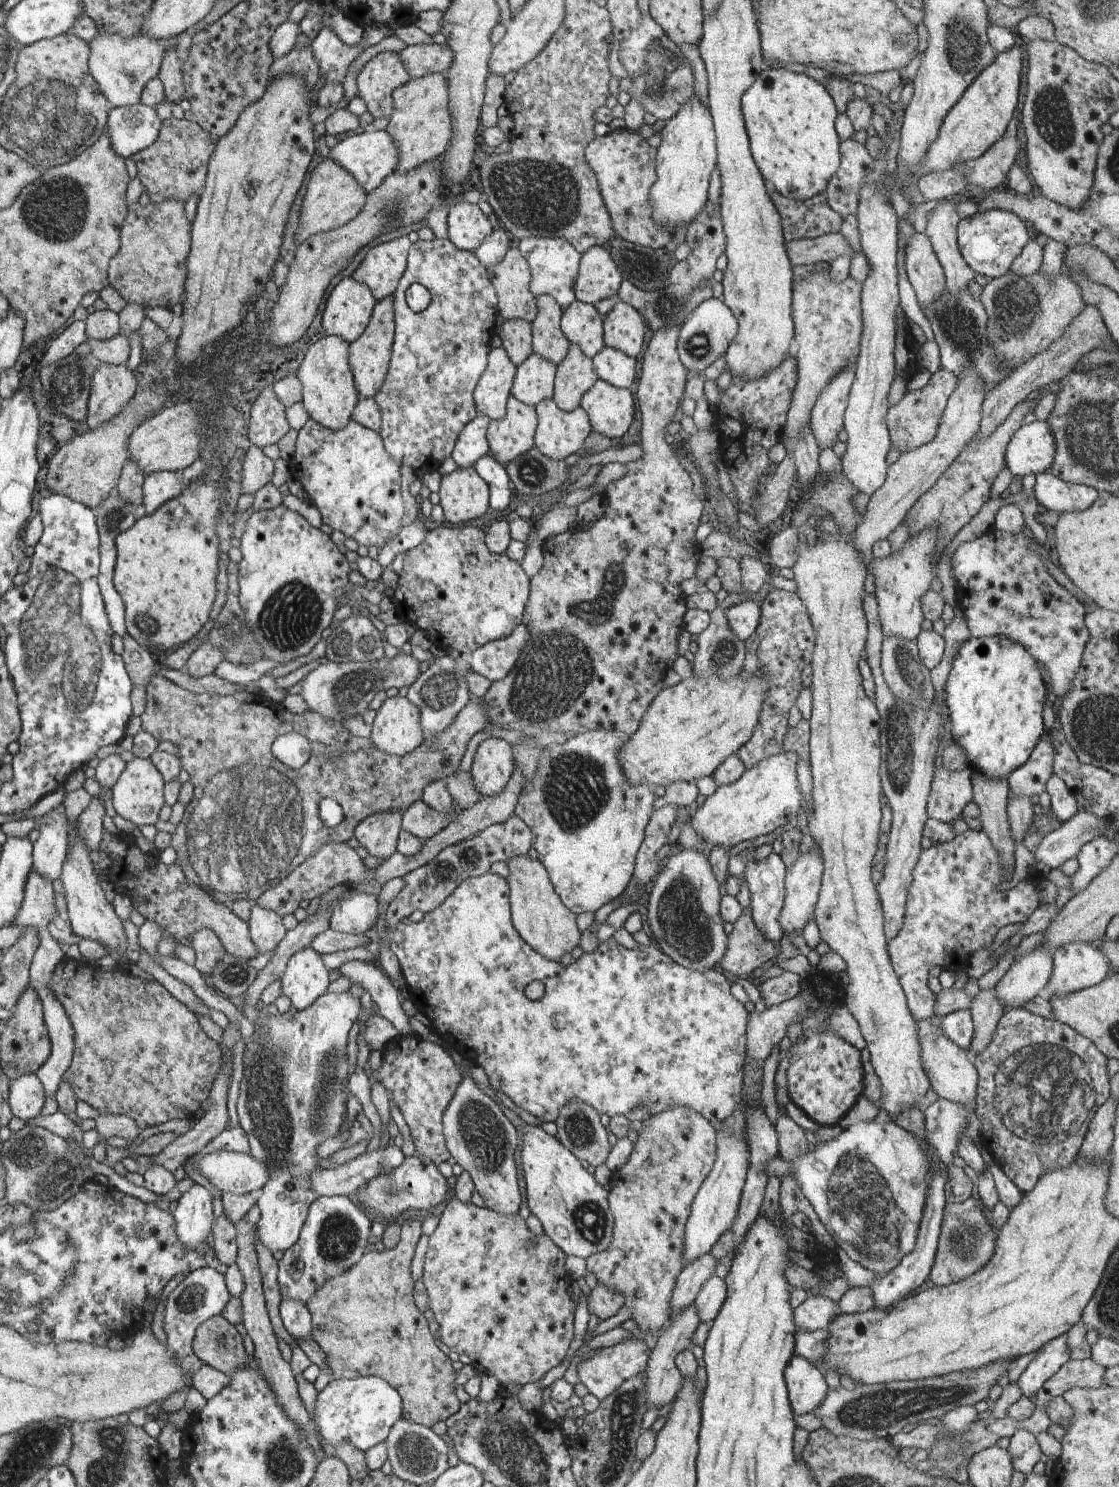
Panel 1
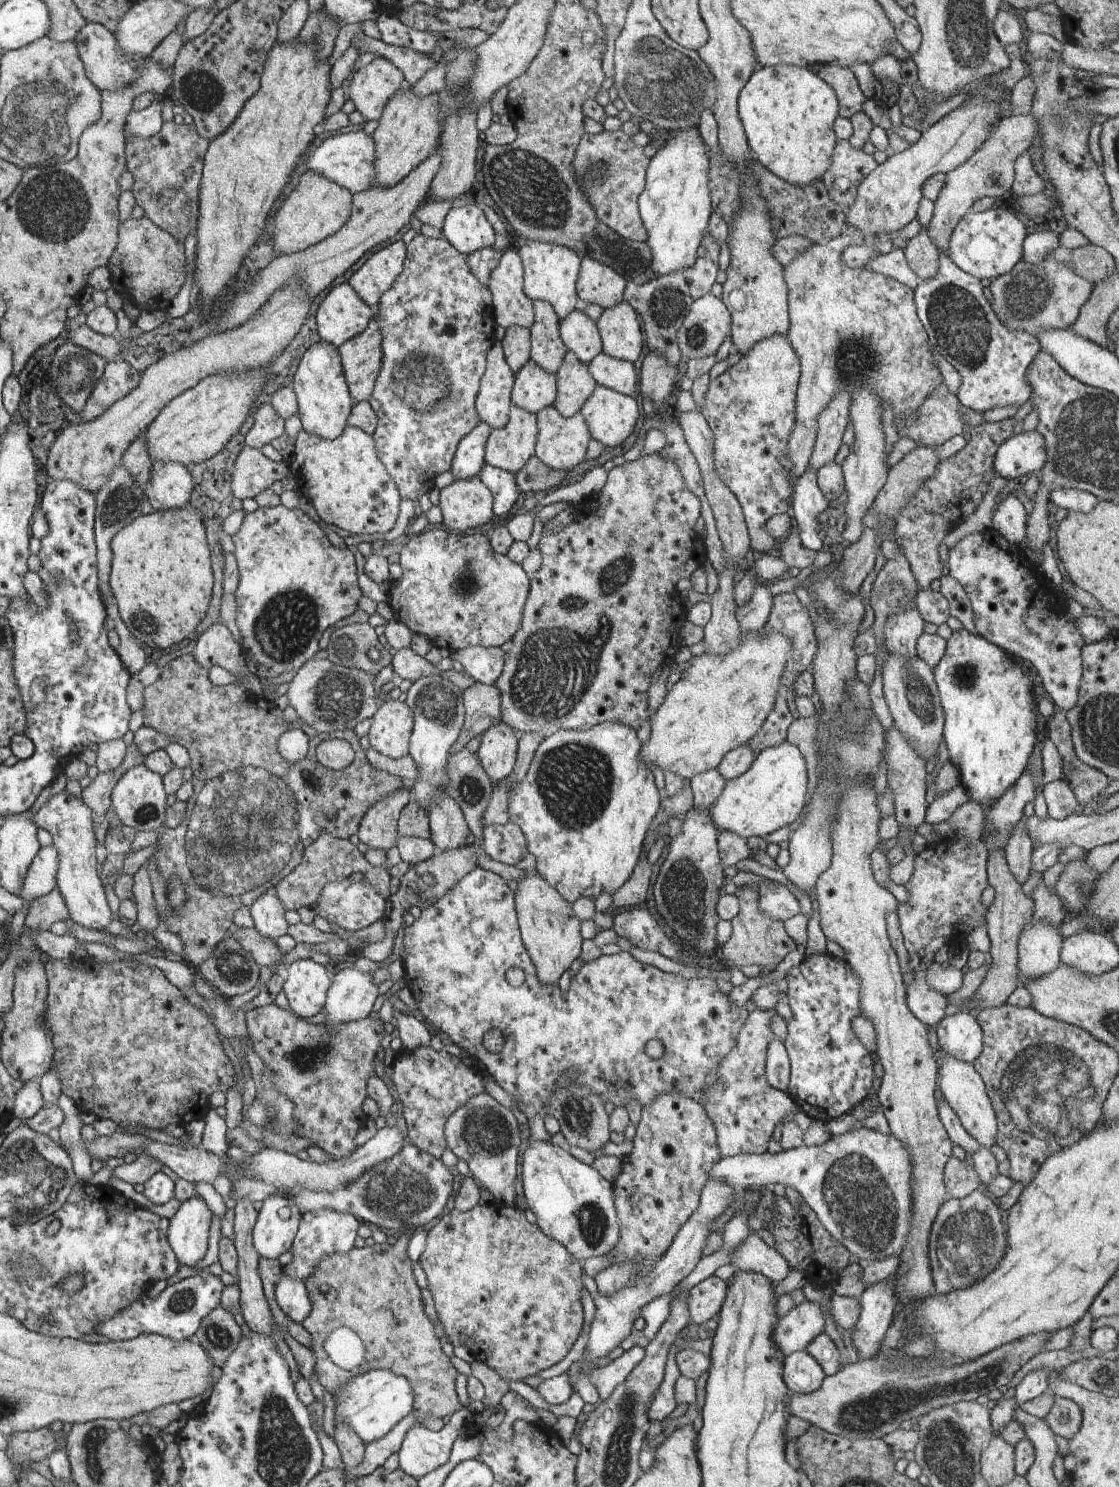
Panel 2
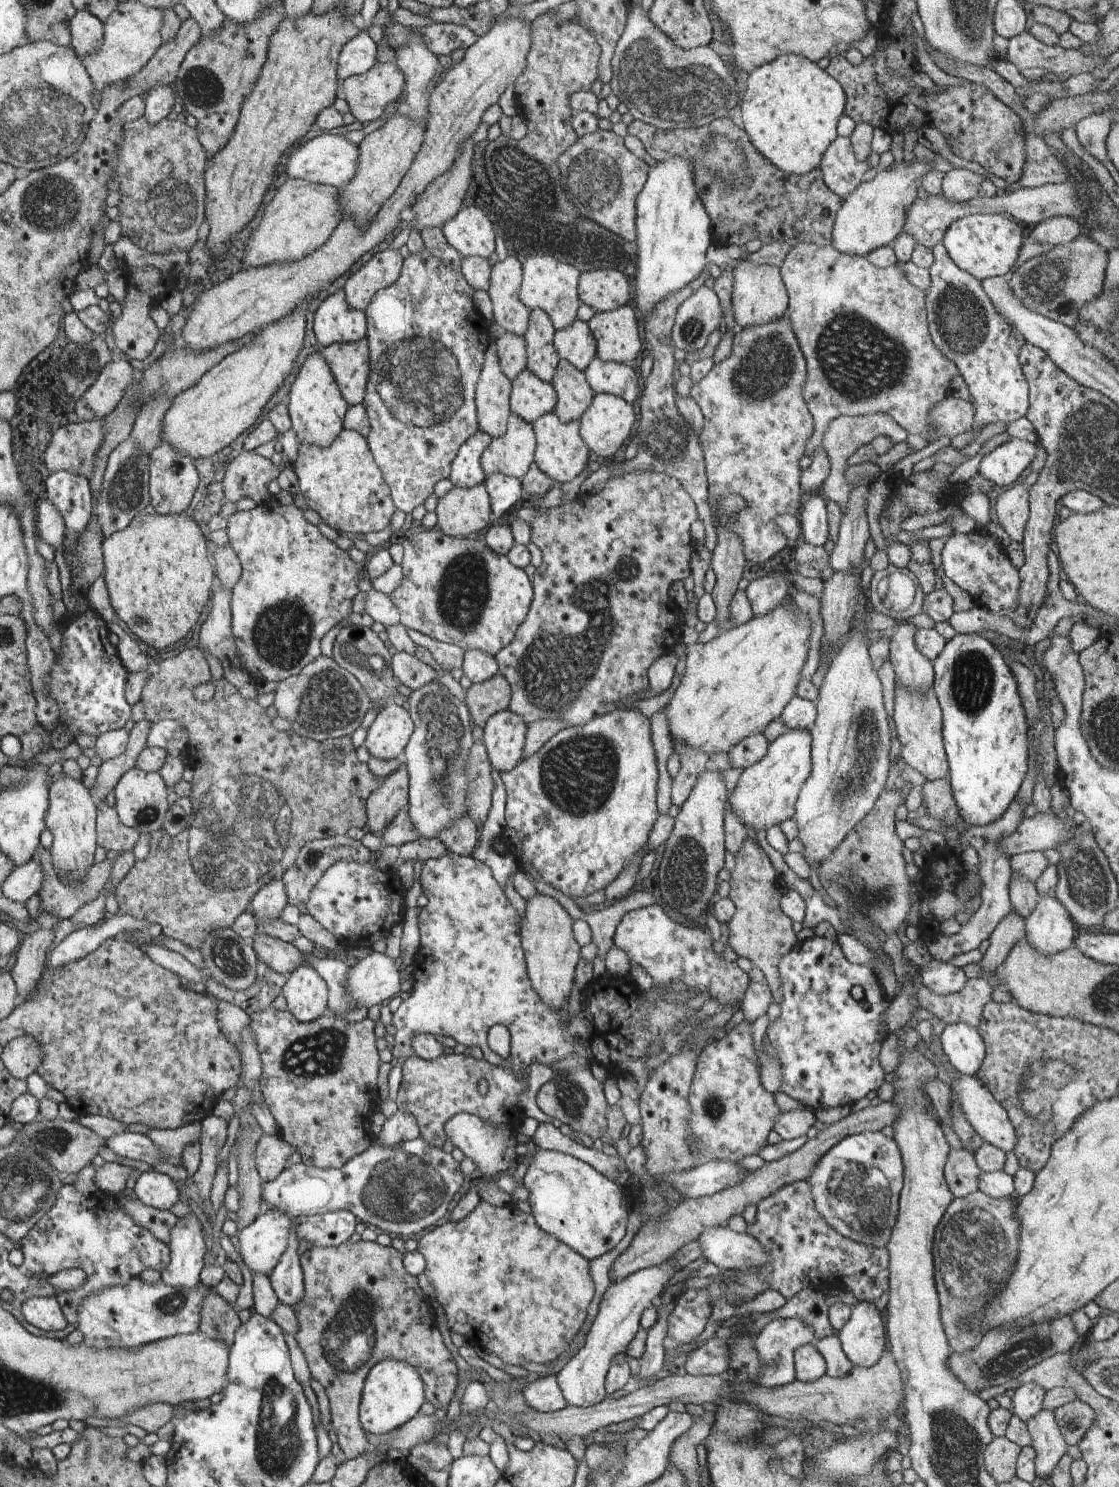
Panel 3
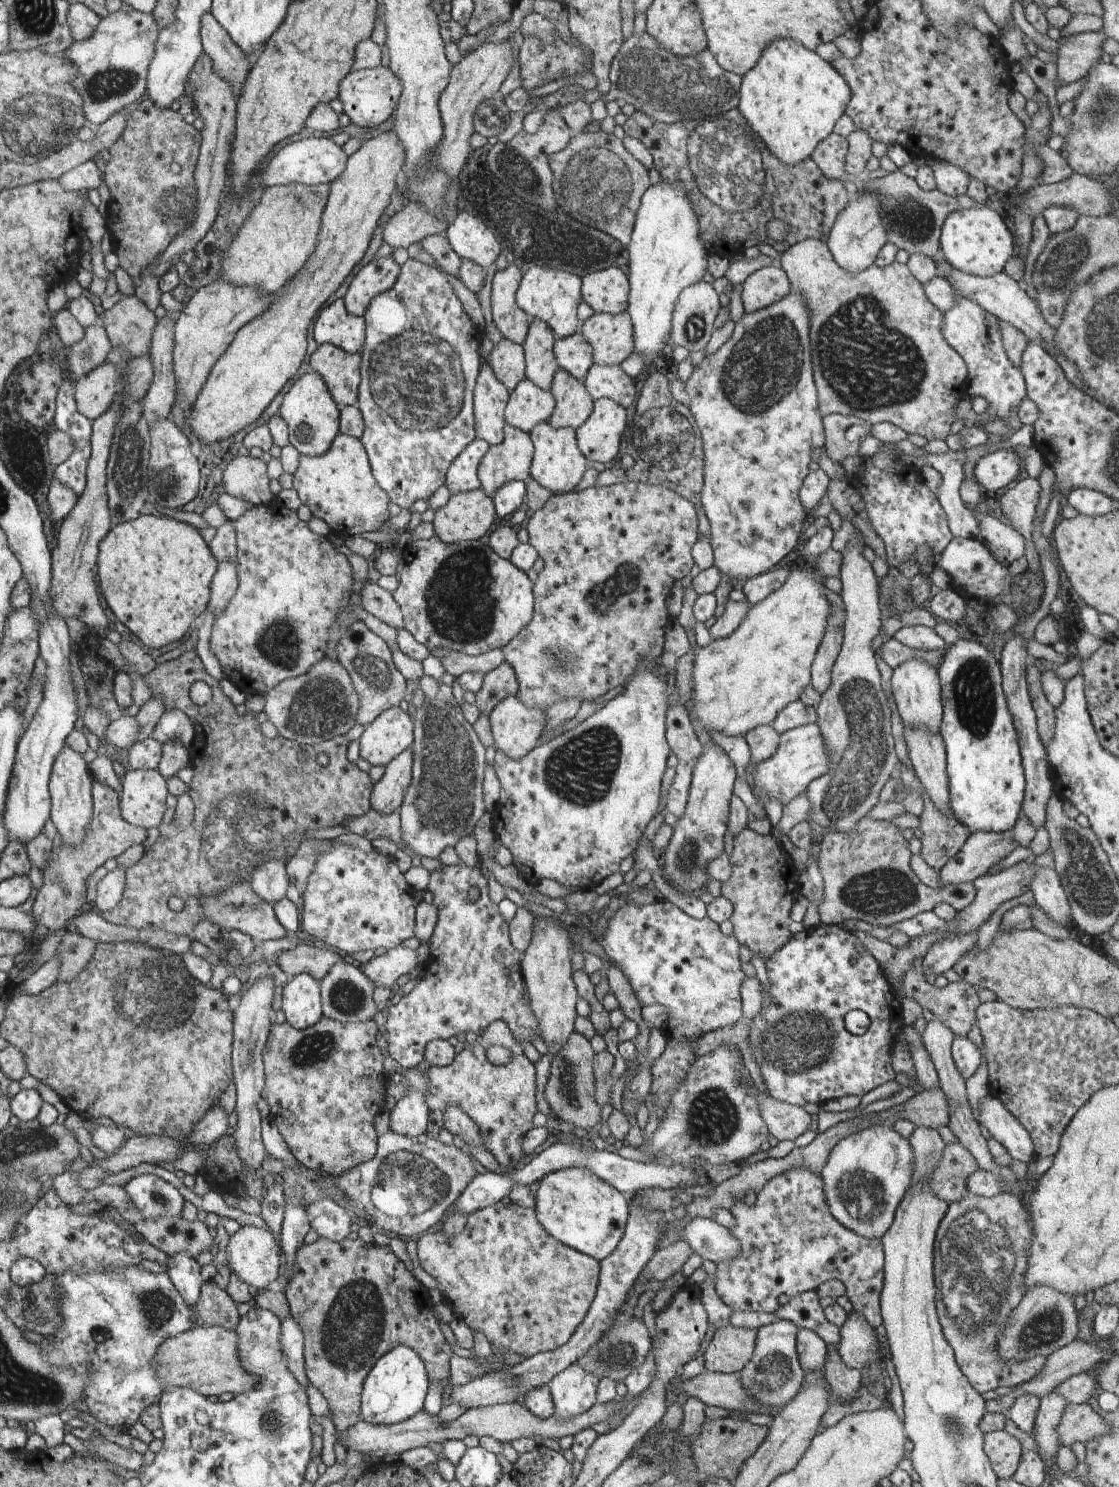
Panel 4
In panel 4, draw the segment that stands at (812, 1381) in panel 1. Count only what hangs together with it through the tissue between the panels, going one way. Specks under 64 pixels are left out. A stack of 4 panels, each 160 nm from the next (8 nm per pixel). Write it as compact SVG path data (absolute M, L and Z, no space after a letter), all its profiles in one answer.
M798 1328L795 1348L799 1365L804 1373L825 1367L827 1346L811 1330Z

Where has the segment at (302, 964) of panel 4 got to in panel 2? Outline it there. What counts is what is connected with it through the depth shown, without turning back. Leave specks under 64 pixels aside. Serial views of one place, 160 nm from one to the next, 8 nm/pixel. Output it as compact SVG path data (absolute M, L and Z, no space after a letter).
M235 927L230 936L241 944L243 950L251 954L251 958L258 967L274 968L283 959L276 944L276 940L265 938L260 932L251 928Z

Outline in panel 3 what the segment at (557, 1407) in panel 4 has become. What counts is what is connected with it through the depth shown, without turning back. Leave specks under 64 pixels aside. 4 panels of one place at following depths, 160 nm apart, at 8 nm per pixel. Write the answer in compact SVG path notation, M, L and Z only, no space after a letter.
M668 1257L660 1265L636 1270L621 1280L610 1283L599 1300L597 1314L588 1328L585 1344L555 1375L557 1386L566 1405L589 1407L606 1398L604 1378L611 1366L611 1358L615 1354L625 1352L639 1328L641 1313L657 1301L663 1293L663 1287L676 1271L674 1258Z

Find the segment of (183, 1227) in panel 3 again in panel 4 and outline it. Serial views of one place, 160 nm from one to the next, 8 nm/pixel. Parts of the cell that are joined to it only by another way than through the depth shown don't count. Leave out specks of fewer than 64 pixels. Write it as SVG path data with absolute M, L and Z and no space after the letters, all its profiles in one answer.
M179 1252L179 1254L169 1257L165 1266L167 1268L165 1273L168 1278L172 1279L173 1287L176 1287L180 1292L181 1299L187 1306L192 1308L193 1316L197 1317L195 1305L202 1284L200 1267L197 1262L187 1252Z

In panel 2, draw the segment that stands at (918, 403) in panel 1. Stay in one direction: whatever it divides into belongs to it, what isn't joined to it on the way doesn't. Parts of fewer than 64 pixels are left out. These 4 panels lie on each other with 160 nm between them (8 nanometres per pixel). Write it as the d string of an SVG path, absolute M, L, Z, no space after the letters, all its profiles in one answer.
M941 383L937 388L933 388L933 392L925 398L913 414L909 414L903 420L894 418L893 426L895 426L899 437L913 440L917 447L936 448L956 435L965 435L968 425L961 418L961 408L962 405L956 395L949 392L945 384Z

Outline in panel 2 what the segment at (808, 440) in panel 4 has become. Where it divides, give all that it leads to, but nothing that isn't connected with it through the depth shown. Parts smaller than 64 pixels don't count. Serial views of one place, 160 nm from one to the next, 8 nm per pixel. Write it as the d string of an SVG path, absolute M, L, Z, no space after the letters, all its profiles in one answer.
M773 334L755 342L753 348L749 348L749 352L745 352L737 364L709 380L701 408L698 409L713 434L713 472L738 501L750 548L760 553L770 553L777 547L777 542L765 532L763 526L771 516L781 515L788 510L792 494L792 477L779 464L778 458L787 456L787 438L795 424L795 396L799 376L799 360L791 344L785 335Z

